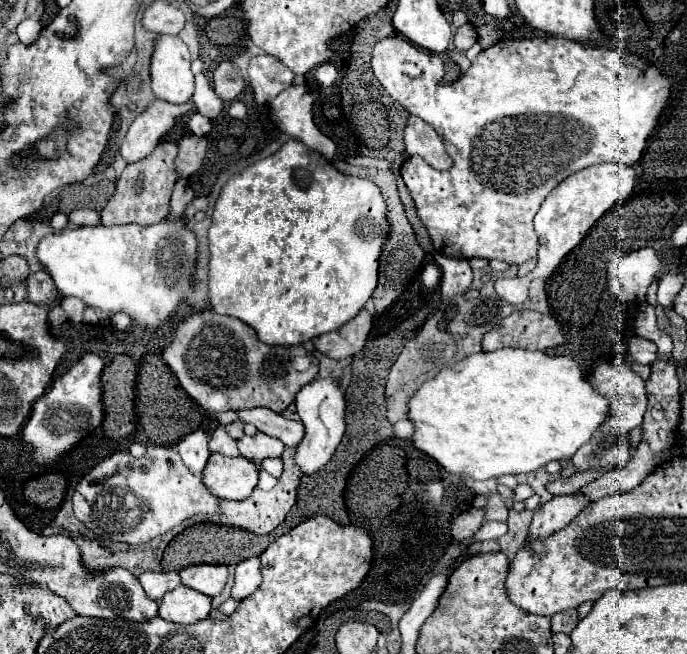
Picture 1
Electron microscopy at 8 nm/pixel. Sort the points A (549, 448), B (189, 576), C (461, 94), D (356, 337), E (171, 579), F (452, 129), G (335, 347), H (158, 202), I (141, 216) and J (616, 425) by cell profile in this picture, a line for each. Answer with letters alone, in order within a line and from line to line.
A
B
C F
D G
E
H I
J

